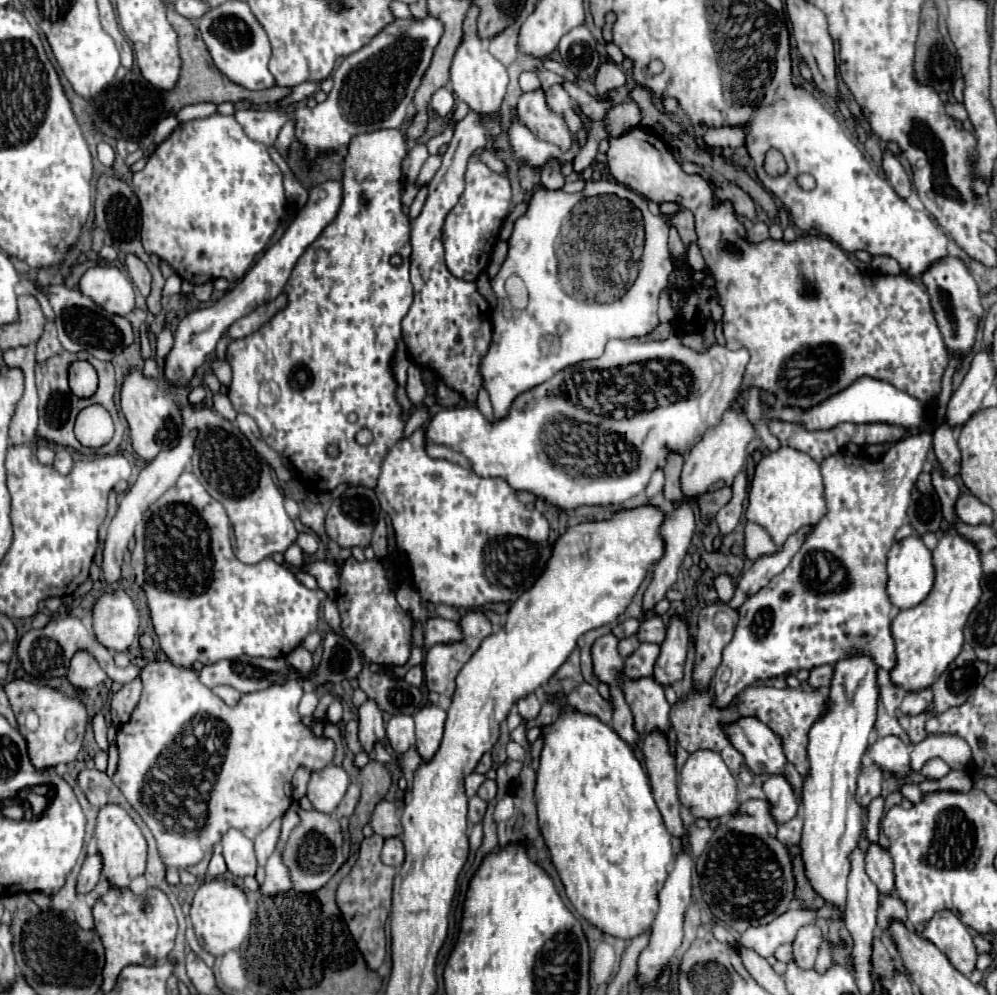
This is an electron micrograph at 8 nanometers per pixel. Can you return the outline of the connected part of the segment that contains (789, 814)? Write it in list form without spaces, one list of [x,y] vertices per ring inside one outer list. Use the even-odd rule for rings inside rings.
[[[768,777],[762,785],[762,791],[766,795],[766,801],[770,803],[770,815],[774,815],[774,821],[778,825],[790,821],[798,813],[798,797],[784,777]]]

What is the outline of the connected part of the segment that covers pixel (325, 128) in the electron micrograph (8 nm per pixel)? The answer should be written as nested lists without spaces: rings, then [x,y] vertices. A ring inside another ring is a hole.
[[[426,15],[424,19],[396,19],[388,23],[366,47],[354,51],[342,59],[334,71],[334,87],[324,103],[314,109],[298,107],[294,111],[252,111],[238,109],[234,119],[242,125],[246,135],[264,145],[272,145],[288,119],[296,121],[296,139],[306,145],[310,159],[320,151],[336,151],[340,145],[348,145],[356,133],[376,131],[384,127],[400,127],[406,119],[408,105],[414,99],[416,89],[432,61],[432,53],[442,37],[442,21]]]

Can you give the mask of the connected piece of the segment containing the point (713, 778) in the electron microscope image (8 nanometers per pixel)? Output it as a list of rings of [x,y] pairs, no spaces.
[[[696,751],[688,757],[680,771],[678,797],[682,807],[686,807],[696,819],[714,819],[738,809],[736,801],[736,777],[728,771],[722,757],[714,751]]]

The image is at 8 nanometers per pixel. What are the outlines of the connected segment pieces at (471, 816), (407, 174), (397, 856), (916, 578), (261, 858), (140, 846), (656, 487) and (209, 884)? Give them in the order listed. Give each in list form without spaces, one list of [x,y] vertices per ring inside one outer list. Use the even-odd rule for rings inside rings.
[[[478,795],[468,799],[468,821],[470,823],[480,823],[486,813],[486,801],[482,801]]]
[[[418,143],[414,149],[408,151],[406,159],[402,161],[402,173],[404,173],[404,181],[406,181],[406,183],[414,183],[414,181],[416,181],[416,177],[418,177],[418,173],[420,173],[420,167],[424,165],[426,157],[428,157],[426,145],[420,145],[420,143]]]
[[[398,837],[386,839],[386,841],[384,841],[384,847],[382,847],[382,853],[380,853],[380,859],[382,859],[382,863],[386,863],[386,865],[400,867],[402,861],[404,861],[402,841],[400,841]]]
[[[910,535],[890,549],[886,557],[886,573],[888,573],[888,583],[886,583],[886,593],[890,595],[890,601],[898,605],[898,609],[910,609],[916,607],[920,601],[926,599],[926,595],[932,589],[934,583],[934,565],[932,565],[932,553],[926,549],[922,539],[918,535]]]
[[[282,817],[274,819],[270,823],[270,827],[266,831],[262,831],[256,839],[254,839],[254,849],[256,849],[256,857],[258,857],[258,863],[264,865],[266,859],[274,853],[276,849],[276,843],[278,843],[278,837],[280,837],[280,825],[282,825]]]
[[[108,803],[98,811],[94,839],[98,843],[98,853],[102,857],[102,875],[116,889],[126,889],[128,879],[134,879],[146,869],[146,839],[140,833],[132,817],[118,805]]]
[[[658,467],[658,469],[654,471],[648,487],[646,487],[646,499],[648,499],[648,501],[654,499],[654,495],[656,495],[658,491],[662,491],[662,487],[664,487],[664,471]]]
[[[212,879],[204,881],[198,887],[190,905],[190,921],[198,941],[202,937],[202,949],[212,953],[214,957],[222,957],[224,953],[238,949],[248,937],[252,925],[252,909],[248,907],[248,899],[240,887],[226,879]]]

